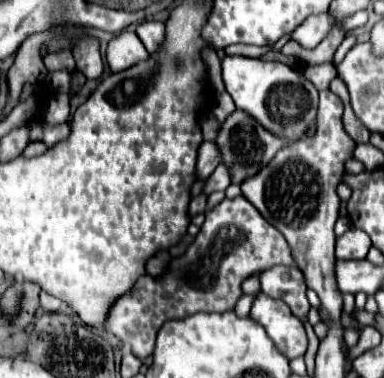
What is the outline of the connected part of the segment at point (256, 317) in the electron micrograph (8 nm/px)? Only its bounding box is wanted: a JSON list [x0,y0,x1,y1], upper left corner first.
[248,293,306,359]

